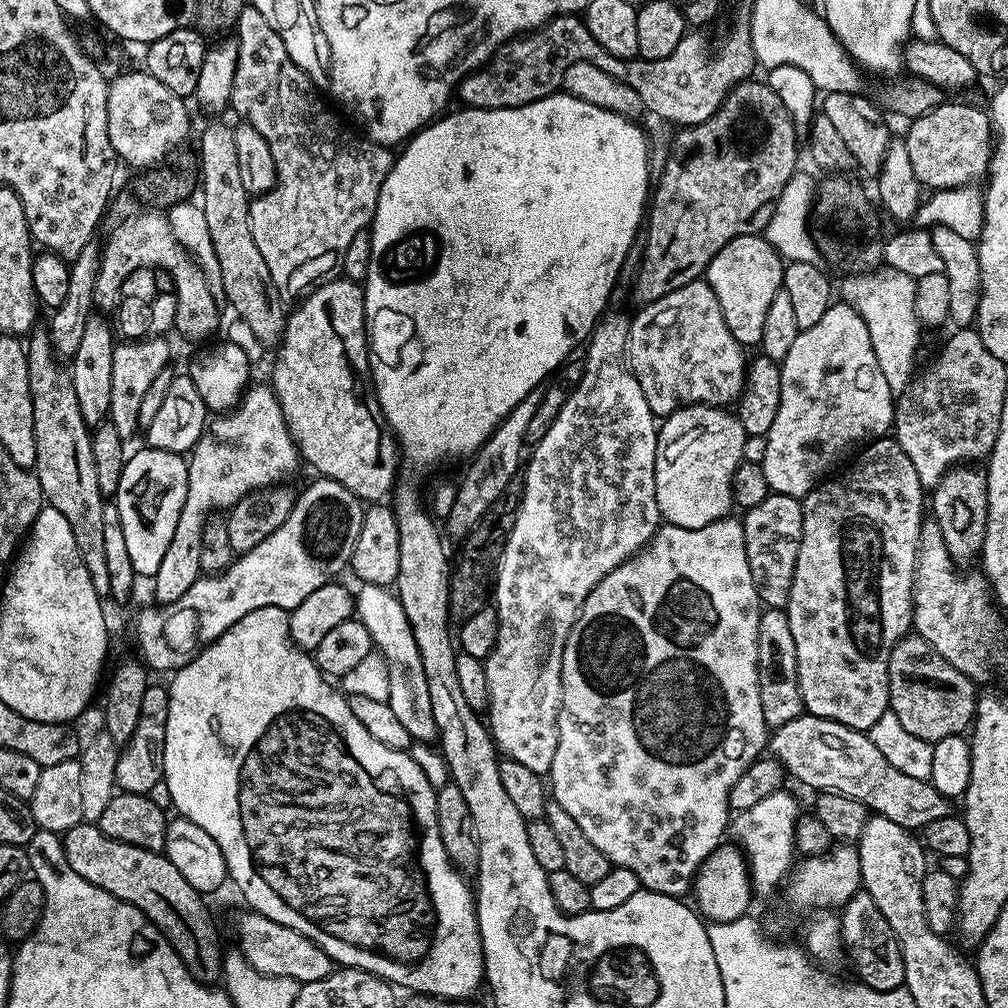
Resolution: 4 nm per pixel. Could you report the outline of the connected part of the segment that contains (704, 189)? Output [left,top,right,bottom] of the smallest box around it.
[632,78,798,306]

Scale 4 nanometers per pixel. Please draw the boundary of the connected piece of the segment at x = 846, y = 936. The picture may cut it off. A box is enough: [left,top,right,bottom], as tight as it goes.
[840,890,904,990]

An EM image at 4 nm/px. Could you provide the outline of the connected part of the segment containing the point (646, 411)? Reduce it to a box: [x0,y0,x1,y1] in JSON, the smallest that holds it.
[483,311,662,774]

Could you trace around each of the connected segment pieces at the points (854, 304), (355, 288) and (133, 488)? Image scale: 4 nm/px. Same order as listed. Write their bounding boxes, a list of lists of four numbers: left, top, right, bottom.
[[838,266,922,394],[270,278,398,502],[114,448,188,578]]

